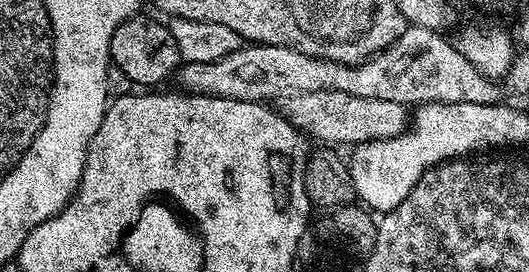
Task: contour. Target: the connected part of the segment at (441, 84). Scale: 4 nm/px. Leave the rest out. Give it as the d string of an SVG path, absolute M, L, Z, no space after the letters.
M406 26L405 32L387 49L370 57L366 63L336 63L326 59L315 59L305 55L294 47L279 45L242 45L235 53L227 53L219 61L210 63L186 63L176 72L180 90L191 95L210 95L235 101L259 103L262 101L280 101L287 95L295 93L315 93L316 91L338 91L349 93L355 97L375 97L375 101L395 101L406 105L422 103L470 103L471 105L487 105L498 102L499 95L493 88L494 80L476 67L465 56L460 46L448 43L441 31L432 31L426 27Z

